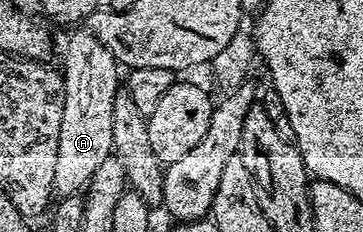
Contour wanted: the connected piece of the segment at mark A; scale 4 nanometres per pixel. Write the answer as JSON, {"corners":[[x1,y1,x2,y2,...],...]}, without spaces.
{"corners":[[77,28,66,43,66,64,60,70,66,80,64,85,64,117,60,121,60,149,56,149,56,185,54,193,58,199,66,199,69,195,77,195,89,184,90,178,100,169,100,165,111,158,114,150,112,141,112,105,116,101,116,93,120,89,120,65,108,53,89,28]]}

